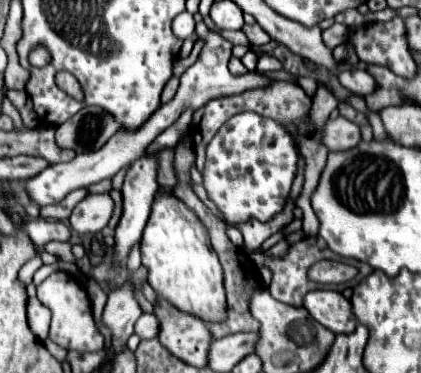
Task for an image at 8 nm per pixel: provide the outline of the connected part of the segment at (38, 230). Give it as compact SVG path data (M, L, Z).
M42 216L38 220L28 220L26 222L26 232L32 238L32 242L36 246L44 246L50 240L58 240L58 242L68 242L70 240L70 226L64 222L48 222Z

